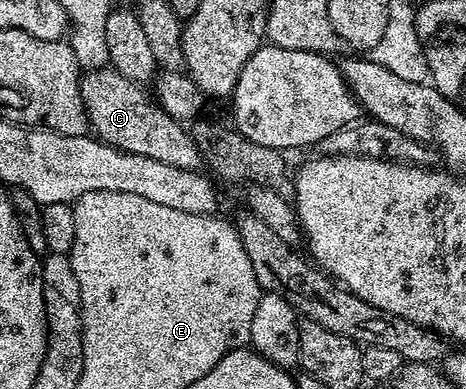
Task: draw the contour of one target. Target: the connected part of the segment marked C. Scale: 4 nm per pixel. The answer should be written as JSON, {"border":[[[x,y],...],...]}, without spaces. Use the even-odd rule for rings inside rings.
{"border":[[[110,67],[84,72],[79,78],[79,90],[90,132],[126,153],[145,155],[169,163],[169,167],[198,170],[201,158],[190,132],[139,89],[142,88],[136,82]]]}

